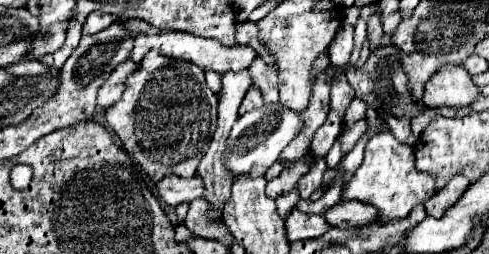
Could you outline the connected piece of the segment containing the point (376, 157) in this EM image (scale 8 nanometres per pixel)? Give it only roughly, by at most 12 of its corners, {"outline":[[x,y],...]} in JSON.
{"outline":[[391,132],[369,140],[345,200],[405,218],[435,194],[415,150]]}

